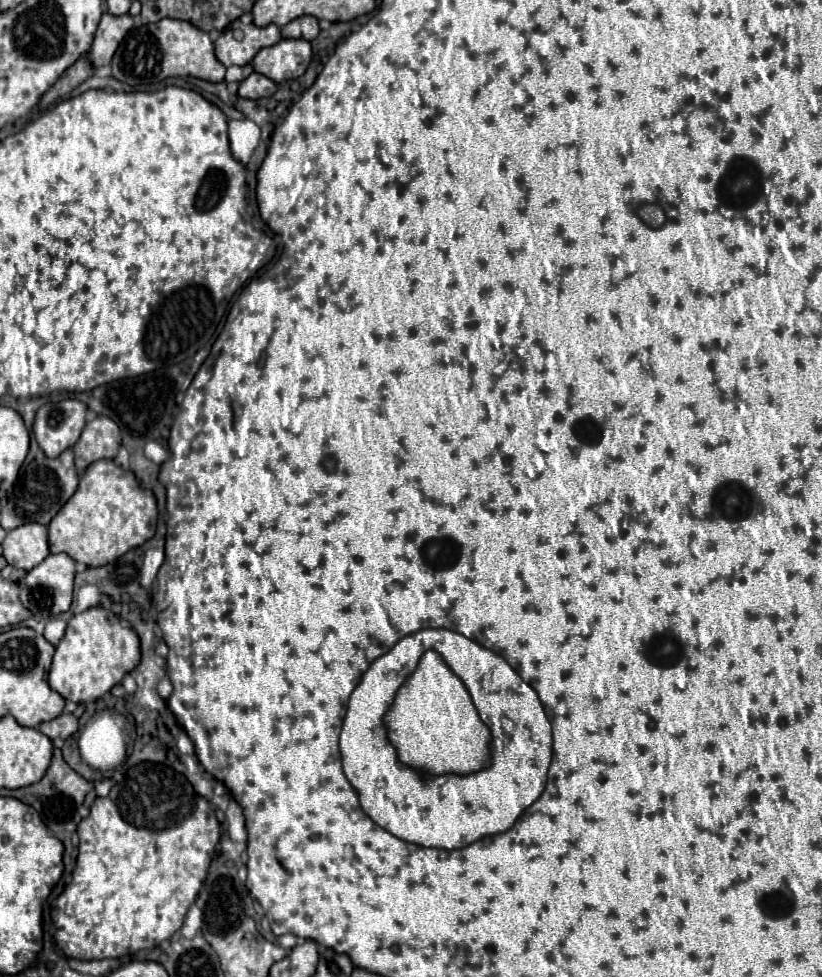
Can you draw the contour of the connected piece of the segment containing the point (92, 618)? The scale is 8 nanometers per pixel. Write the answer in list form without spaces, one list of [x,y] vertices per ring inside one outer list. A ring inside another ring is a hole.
[[[91,607],[71,617],[65,637],[55,647],[49,687],[73,703],[93,703],[131,673],[141,661],[139,637],[119,617],[103,607]]]

